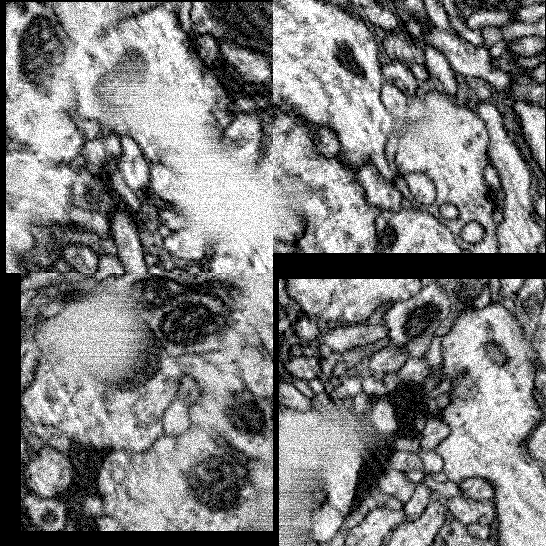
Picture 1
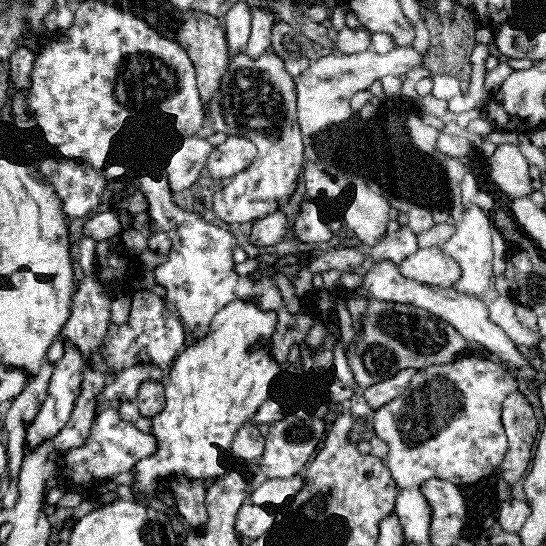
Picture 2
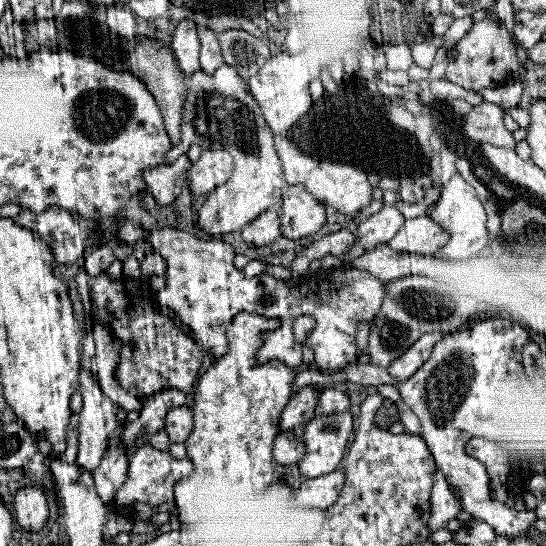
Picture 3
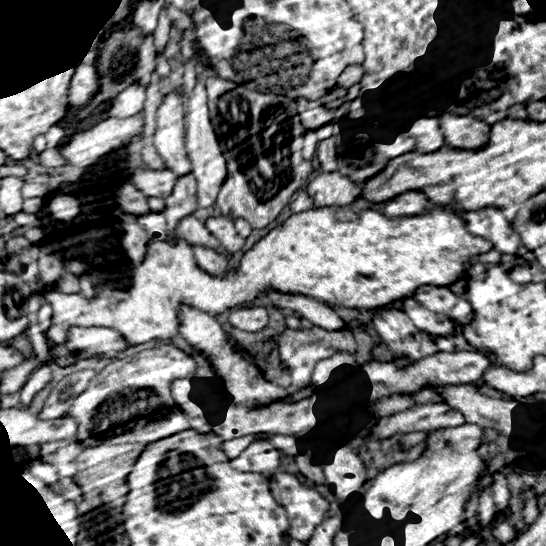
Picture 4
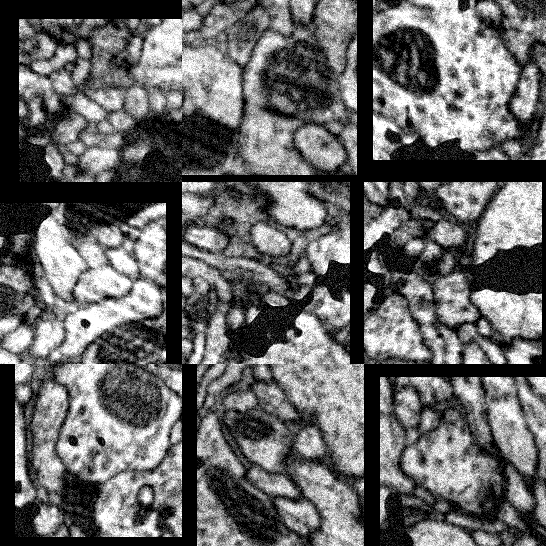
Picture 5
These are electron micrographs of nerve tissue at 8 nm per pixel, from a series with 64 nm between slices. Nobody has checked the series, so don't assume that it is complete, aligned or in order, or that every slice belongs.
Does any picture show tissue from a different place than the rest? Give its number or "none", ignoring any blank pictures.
none

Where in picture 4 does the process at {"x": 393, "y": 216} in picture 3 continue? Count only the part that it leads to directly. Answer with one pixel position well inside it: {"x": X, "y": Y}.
{"x": 152, "y": 182}

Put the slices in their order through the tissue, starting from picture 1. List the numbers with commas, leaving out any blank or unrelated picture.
1, 4, 5, 2, 3

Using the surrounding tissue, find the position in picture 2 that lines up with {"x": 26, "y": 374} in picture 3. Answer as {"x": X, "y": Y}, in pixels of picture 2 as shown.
{"x": 10, "y": 320}

